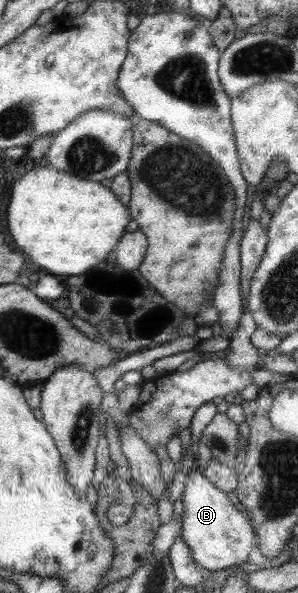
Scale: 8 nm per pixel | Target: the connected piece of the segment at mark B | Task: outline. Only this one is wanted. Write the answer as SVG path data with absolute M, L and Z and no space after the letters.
M192 470L188 477L182 494L184 514L180 522L183 523L182 538L190 547L194 560L205 573L226 570L251 561L250 552L256 546L256 534L250 520L232 504L223 489L212 484L200 470Z

